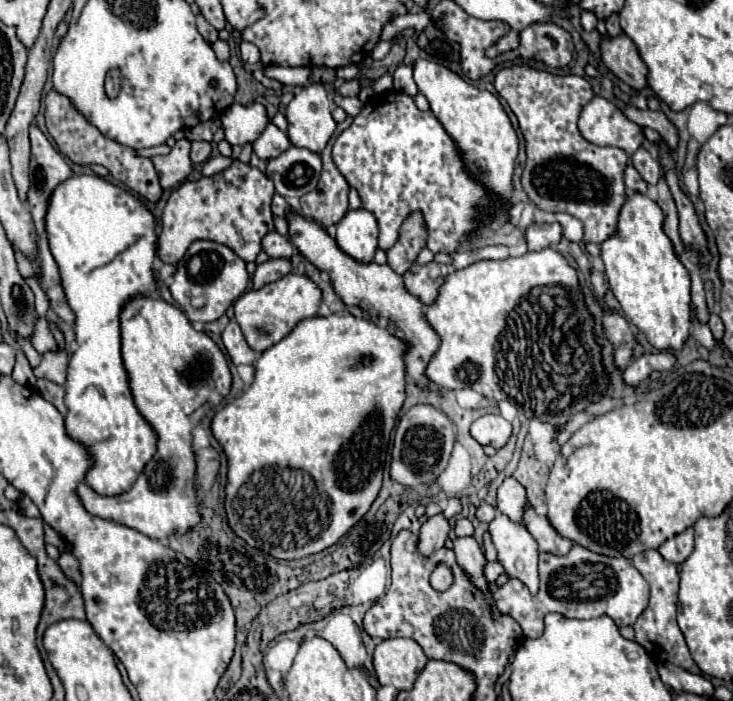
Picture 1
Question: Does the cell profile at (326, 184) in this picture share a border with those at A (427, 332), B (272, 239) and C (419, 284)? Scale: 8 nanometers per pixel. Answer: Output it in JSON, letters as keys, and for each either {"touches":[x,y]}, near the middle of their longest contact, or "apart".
{"A":{"touches":[311,219]},"B":"apart","C":"apart"}

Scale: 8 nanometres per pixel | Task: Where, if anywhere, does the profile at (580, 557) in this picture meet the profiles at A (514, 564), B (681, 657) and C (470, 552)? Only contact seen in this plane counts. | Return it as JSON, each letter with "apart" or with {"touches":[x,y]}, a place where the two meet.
{"A":{"touches":[538,578]},"B":{"touches":[648,589]},"C":{"touches":[495,604]}}

